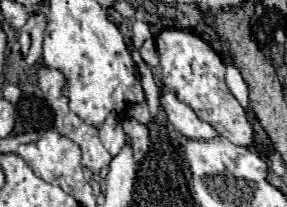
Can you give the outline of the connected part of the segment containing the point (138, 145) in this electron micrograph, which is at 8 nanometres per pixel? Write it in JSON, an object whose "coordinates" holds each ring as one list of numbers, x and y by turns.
{"coordinates":[[126,119,122,123,122,127,124,127,124,133,130,137,134,159,140,161,148,153,148,147,150,147,150,137,148,137,146,125,142,125,138,121,132,121,132,119]]}

